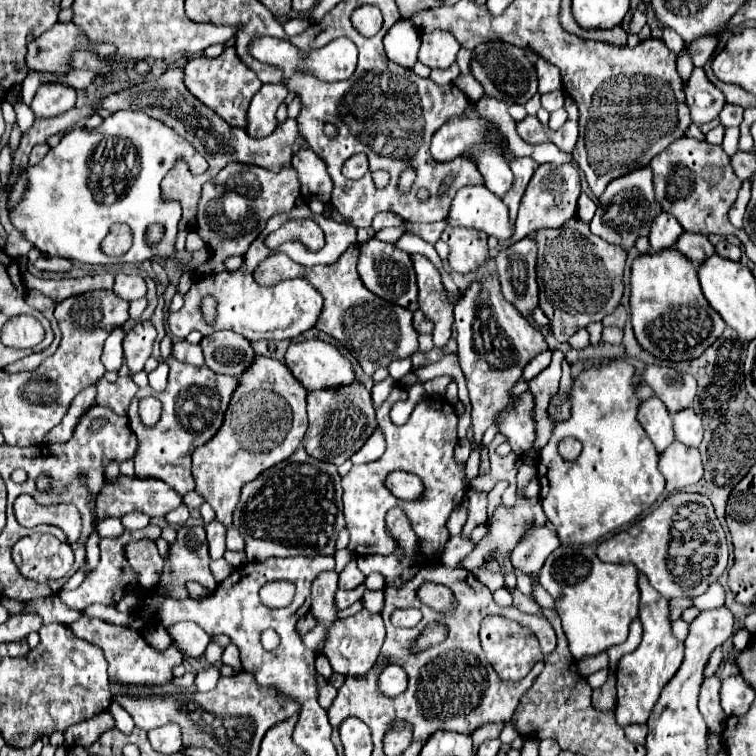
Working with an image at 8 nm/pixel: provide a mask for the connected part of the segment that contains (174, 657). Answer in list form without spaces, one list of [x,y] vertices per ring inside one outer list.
[[[81,615],[71,625],[71,631],[77,637],[103,649],[105,659],[109,663],[109,677],[111,677],[111,681],[117,681],[117,683],[161,685],[161,683],[167,683],[173,679],[173,667],[181,665],[181,661],[183,661],[183,655],[175,645],[169,645],[165,651],[157,651],[147,645],[141,631],[131,629],[131,627],[117,627],[117,625],[105,623],[101,619],[91,619],[87,615]]]

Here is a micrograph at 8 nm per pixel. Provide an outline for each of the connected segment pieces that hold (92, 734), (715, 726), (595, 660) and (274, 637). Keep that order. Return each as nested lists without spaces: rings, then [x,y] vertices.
[[[108,711],[101,713],[101,717],[95,717],[93,721],[81,721],[65,731],[65,747],[89,747],[93,745],[105,731],[113,729],[115,721]]]
[[[707,677],[701,685],[701,695],[699,695],[699,711],[707,723],[709,733],[713,735],[721,735],[725,725],[725,713],[719,705],[719,689],[721,689],[719,677]]]
[[[599,653],[597,657],[585,657],[585,659],[581,659],[581,661],[577,661],[577,667],[579,667],[579,673],[583,675],[583,677],[589,677],[589,675],[593,675],[595,671],[599,671],[599,669],[605,669],[609,665],[609,657],[607,657],[607,653]]]
[[[267,629],[267,631],[263,631],[261,643],[263,643],[263,647],[265,647],[267,651],[273,651],[273,649],[279,647],[279,635],[277,635],[273,629]]]

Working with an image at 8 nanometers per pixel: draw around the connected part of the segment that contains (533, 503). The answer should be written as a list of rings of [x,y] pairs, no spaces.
[[[517,497],[517,503],[513,509],[497,507],[497,517],[489,529],[489,537],[481,539],[481,543],[461,561],[461,567],[475,569],[481,567],[485,557],[499,549],[503,553],[513,551],[513,545],[521,539],[521,533],[525,531],[525,525],[545,525],[545,513],[541,509],[539,499],[523,499]]]

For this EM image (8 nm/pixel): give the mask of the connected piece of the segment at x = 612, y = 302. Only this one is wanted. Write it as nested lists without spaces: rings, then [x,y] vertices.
[[[573,217],[559,229],[541,229],[535,233],[537,241],[537,283],[539,283],[539,307],[551,319],[551,331],[559,343],[565,343],[577,329],[589,323],[601,321],[613,313],[623,297],[623,269],[627,253],[617,245],[607,245],[601,237],[589,231],[589,223]]]

